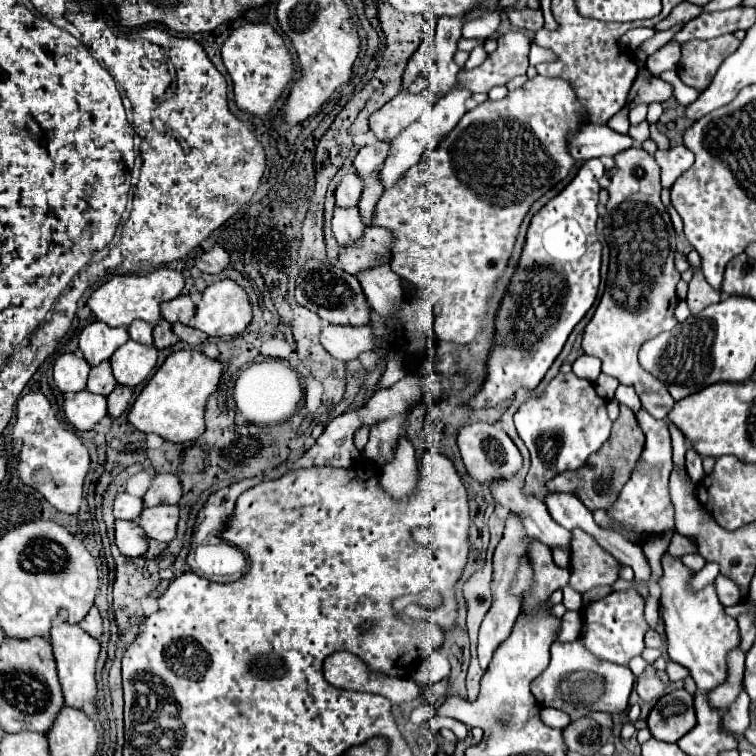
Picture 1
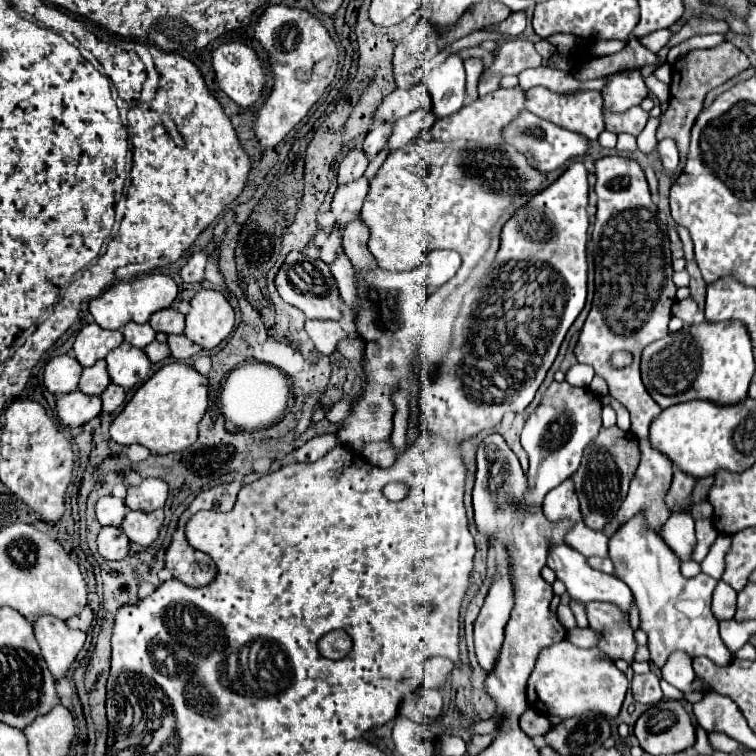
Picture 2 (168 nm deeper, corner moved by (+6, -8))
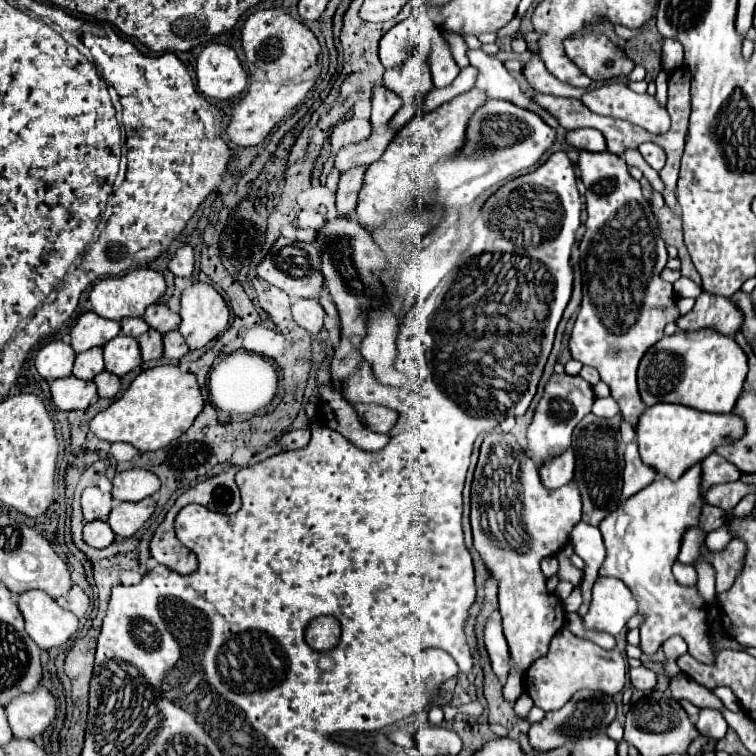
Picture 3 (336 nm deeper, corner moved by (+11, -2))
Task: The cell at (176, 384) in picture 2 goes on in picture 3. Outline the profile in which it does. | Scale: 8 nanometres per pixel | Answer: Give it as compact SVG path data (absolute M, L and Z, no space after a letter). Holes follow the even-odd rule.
M156 365L142 371L122 399L116 399L108 409L100 411L90 421L90 431L110 443L124 441L140 451L156 451L188 431L202 405L202 391L194 373L184 373L178 365Z

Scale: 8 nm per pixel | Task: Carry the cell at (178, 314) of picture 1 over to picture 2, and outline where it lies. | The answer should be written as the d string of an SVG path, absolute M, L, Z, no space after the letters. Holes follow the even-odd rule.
M163 309L163 311L157 311L153 313L149 325L155 329L155 331L161 331L161 333L175 333L175 335L181 335L183 329L185 329L185 315L181 315L177 309Z

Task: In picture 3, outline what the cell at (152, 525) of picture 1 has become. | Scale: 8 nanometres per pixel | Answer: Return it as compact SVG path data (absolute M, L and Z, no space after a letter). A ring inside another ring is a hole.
M150 497L136 503L120 503L118 507L112 509L108 523L116 535L132 537L152 517L154 509L156 503Z

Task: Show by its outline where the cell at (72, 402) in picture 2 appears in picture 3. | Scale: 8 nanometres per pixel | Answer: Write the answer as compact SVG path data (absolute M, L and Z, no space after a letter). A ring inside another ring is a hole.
M66 377L66 379L56 379L50 385L52 391L52 401L60 411L76 411L76 409L86 409L92 399L96 397L96 385L94 381L82 381L76 377Z

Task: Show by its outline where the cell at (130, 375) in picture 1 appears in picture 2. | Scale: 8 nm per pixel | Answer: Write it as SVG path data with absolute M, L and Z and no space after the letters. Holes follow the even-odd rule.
M127 341L121 347L113 349L105 357L105 361L107 361L111 381L125 387L125 389L131 389L133 385L143 383L147 379L149 367L151 367L145 351L133 347Z

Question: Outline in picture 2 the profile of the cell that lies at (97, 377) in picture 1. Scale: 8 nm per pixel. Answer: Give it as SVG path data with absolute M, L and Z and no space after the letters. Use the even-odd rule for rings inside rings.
M101 359L95 365L83 369L79 389L87 395L101 395L109 383L111 383L111 379L107 373L107 363Z

